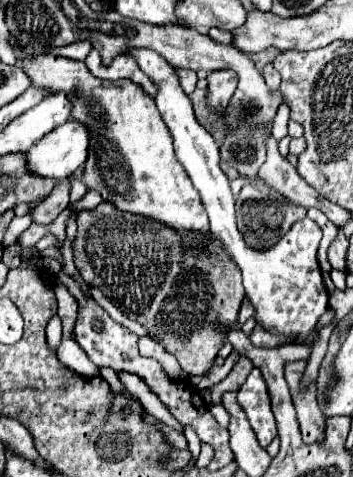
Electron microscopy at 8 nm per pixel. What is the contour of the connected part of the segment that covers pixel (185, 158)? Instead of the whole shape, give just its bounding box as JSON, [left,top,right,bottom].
[131,48,329,342]

